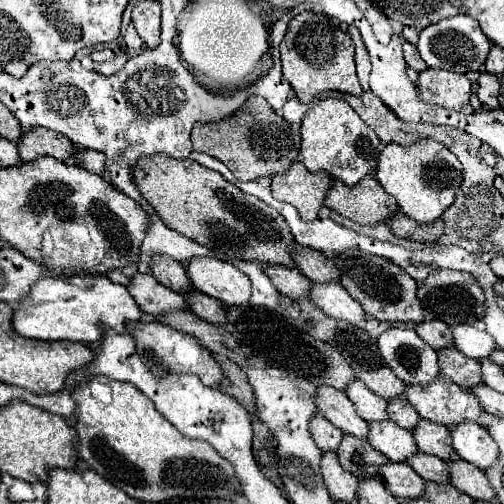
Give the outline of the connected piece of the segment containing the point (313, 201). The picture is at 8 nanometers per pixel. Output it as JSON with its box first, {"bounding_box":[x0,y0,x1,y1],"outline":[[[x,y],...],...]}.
{"bounding_box":[271,162,333,220],"outline":[[[293,162],[285,174],[273,176],[271,192],[277,200],[297,208],[303,220],[315,220],[323,206],[333,178],[325,172],[309,172],[301,162]]]}

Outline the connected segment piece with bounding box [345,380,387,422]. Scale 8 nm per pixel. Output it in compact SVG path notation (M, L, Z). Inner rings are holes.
M353 380L351 388L345 392L353 404L357 406L357 414L367 422L381 422L387 420L387 400L373 394L361 380Z

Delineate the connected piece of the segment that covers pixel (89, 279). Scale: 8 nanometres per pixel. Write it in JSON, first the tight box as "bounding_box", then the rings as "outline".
{"bounding_box":[13,276,145,344],"outline":[[[45,276],[31,288],[31,296],[19,302],[13,316],[15,332],[33,340],[69,340],[81,344],[93,344],[103,338],[103,328],[115,332],[127,332],[129,322],[145,320],[145,312],[137,306],[129,290],[121,284],[113,284],[107,276],[69,276],[49,278]]]}

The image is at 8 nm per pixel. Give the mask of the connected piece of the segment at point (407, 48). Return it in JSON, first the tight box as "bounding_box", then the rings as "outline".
{"bounding_box":[403,40,425,72],"outline":[[[403,40],[403,58],[405,58],[405,62],[407,62],[409,68],[413,68],[417,72],[423,72],[425,70],[425,64],[423,64],[417,48],[413,44],[409,44],[407,40]]]}

